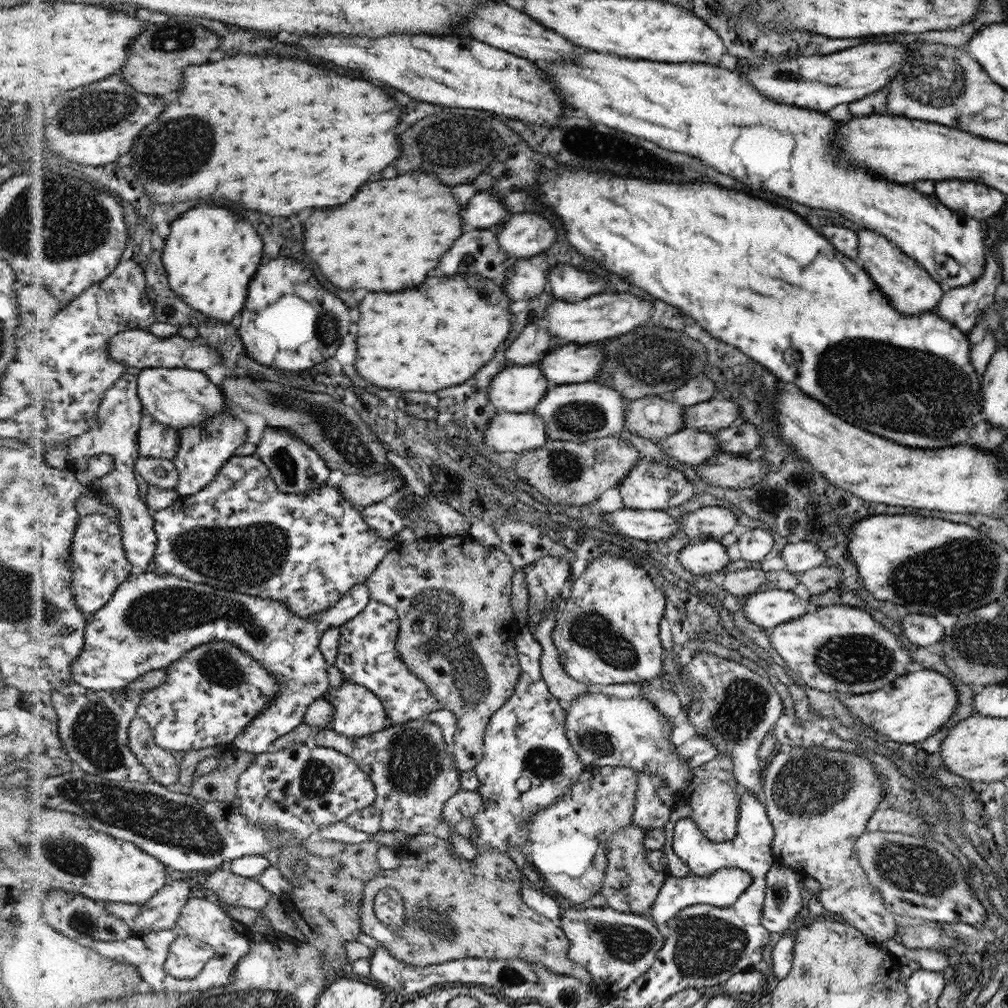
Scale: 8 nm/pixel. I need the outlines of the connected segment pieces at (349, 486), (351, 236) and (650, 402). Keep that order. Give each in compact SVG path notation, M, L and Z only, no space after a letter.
M384 470L382 474L364 477L361 475L346 475L337 489L344 495L346 501L364 508L371 504L384 501L388 496L405 487L405 478L400 471Z
M408 172L404 176L380 182L368 182L352 202L326 210L316 210L304 222L304 250L324 276L338 288L366 288L370 292L398 292L412 288L428 278L428 272L438 266L440 258L450 250L462 234L460 204L450 188L438 182L436 176Z
M650 396L642 397L633 401L628 401L625 407L625 429L631 434L636 433L642 438L654 441L660 440L669 434L679 432L685 428L685 406L680 406L669 397Z

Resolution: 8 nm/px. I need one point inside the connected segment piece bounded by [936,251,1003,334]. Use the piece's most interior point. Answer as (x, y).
(963, 305)

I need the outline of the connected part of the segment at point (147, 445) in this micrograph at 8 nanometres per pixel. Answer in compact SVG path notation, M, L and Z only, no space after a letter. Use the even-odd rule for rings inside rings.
M146 414L140 431L140 454L144 458L176 460L180 454L180 430Z

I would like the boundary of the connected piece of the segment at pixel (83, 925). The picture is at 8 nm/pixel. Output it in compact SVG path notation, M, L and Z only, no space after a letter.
M63 890L50 892L50 896L44 900L44 910L46 910L46 918L50 920L52 926L66 936L106 942L124 941L134 937L132 927L127 925L126 920L110 914L106 910L104 902L88 898L79 892Z

